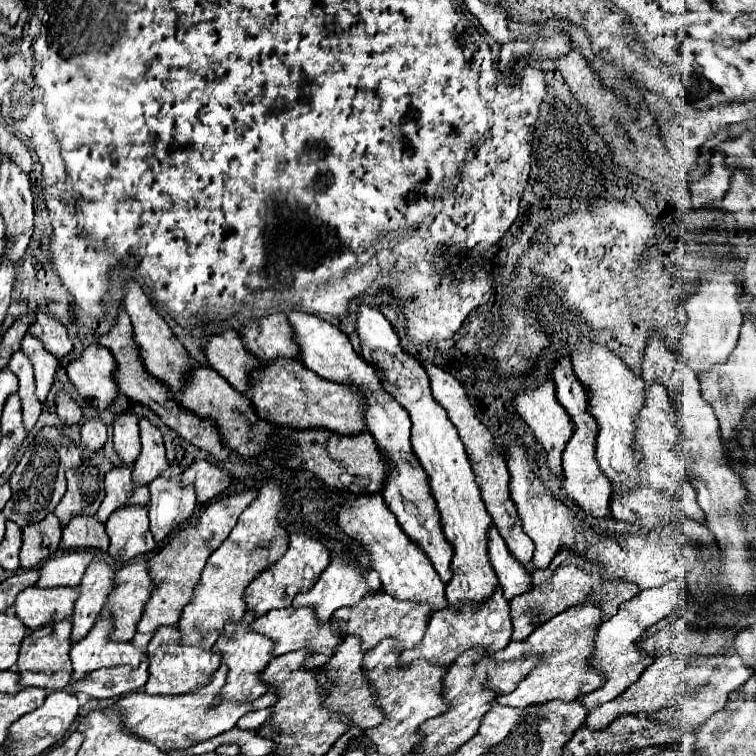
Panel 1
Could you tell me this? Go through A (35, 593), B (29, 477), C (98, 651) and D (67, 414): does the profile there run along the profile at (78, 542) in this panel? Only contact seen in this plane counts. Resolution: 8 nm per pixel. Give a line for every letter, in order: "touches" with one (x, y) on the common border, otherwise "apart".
A: apart
B: apart
C: apart
D: apart

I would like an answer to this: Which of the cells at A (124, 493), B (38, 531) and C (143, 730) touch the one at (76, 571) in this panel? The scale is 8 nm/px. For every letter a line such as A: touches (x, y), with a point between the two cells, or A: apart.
A: apart
B: touches (48, 558)
C: apart

